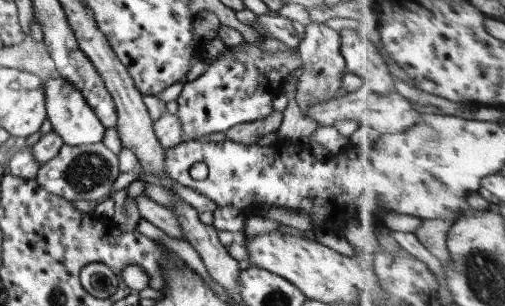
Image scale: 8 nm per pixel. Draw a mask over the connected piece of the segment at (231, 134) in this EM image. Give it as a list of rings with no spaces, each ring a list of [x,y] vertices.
[[[274,111],[264,119],[257,119],[248,123],[239,123],[225,131],[226,140],[241,144],[256,144],[261,137],[276,132],[283,122],[283,112]]]

